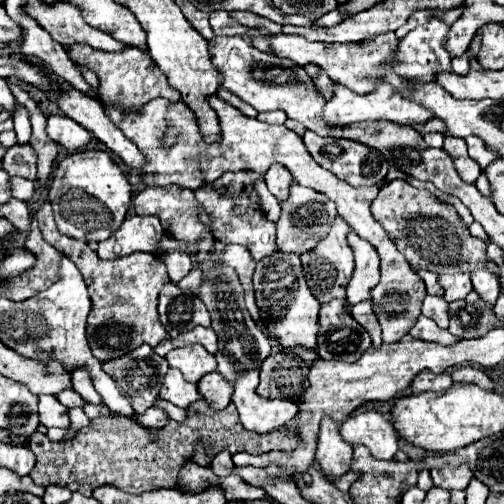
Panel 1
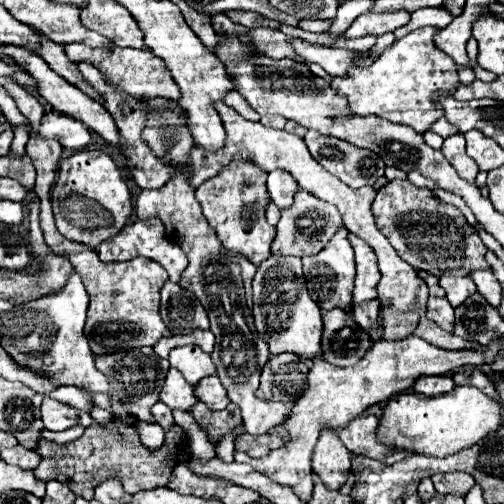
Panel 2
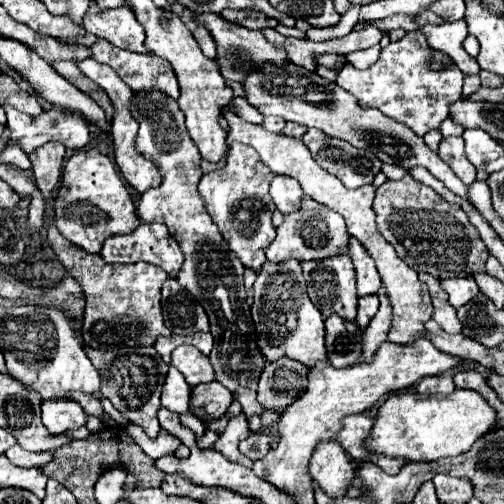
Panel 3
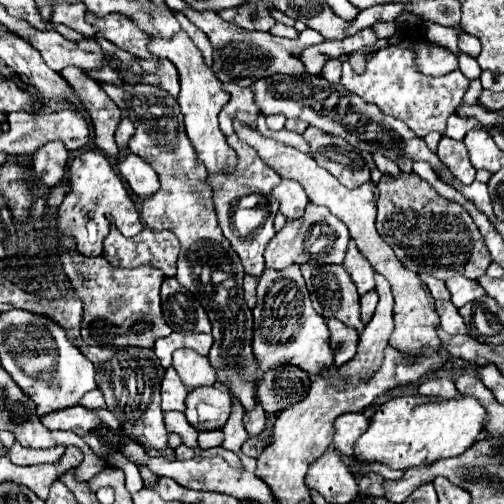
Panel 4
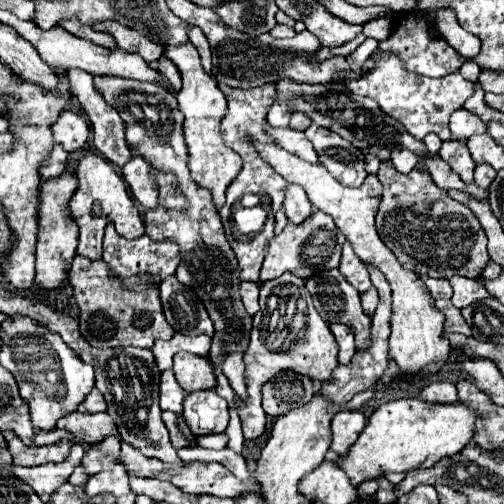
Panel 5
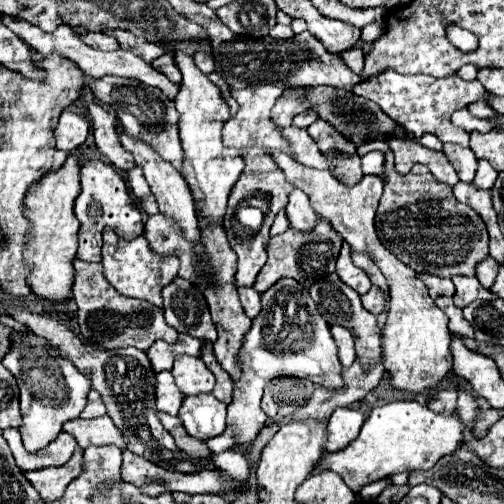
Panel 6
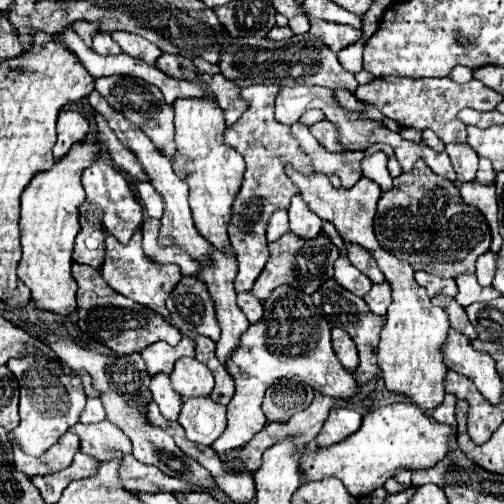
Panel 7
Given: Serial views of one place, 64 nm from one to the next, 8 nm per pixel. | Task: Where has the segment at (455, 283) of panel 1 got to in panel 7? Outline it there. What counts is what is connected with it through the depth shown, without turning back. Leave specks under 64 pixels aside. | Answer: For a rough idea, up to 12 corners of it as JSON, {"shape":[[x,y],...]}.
{"shape":[[462,274],[456,302],[464,308],[500,296],[492,286],[480,286],[476,274]]}

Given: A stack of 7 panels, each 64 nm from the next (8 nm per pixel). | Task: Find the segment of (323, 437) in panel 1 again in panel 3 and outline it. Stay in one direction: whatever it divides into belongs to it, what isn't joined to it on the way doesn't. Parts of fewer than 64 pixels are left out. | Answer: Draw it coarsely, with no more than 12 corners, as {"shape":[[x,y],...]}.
{"shape":[[336,440],[310,458],[310,478],[330,498],[346,496],[354,466]]}

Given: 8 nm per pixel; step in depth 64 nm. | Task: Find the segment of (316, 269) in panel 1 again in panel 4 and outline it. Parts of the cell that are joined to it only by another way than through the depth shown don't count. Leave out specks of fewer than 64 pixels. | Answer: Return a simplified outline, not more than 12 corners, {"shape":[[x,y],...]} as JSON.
{"shape":[[304,264],[314,310],[358,334],[360,296],[342,264]]}

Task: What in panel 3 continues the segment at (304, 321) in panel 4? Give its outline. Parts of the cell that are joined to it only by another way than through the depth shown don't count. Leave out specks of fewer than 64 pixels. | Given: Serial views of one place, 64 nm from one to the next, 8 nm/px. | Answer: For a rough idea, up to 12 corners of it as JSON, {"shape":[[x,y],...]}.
{"shape":[[298,260],[264,264],[252,320],[266,362],[328,360]]}

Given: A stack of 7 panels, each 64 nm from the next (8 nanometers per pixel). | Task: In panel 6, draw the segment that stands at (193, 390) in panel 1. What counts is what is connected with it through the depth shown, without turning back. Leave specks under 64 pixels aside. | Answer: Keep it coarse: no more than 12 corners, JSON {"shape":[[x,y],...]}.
{"shape":[[170,372],[156,374],[156,408],[176,416],[184,394]]}

